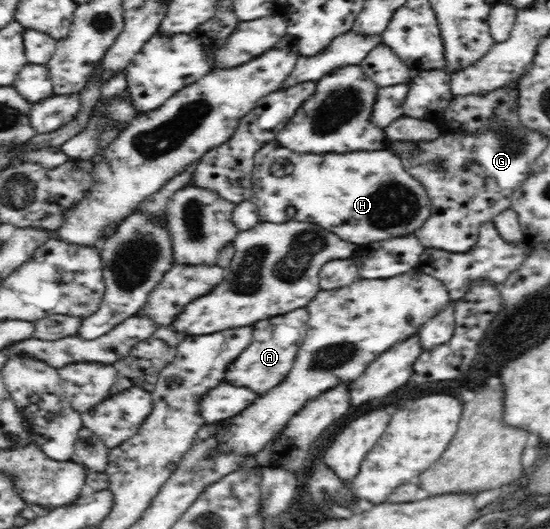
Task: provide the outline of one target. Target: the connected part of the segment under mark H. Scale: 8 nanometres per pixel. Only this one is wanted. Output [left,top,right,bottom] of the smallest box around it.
[249,142,432,244]

